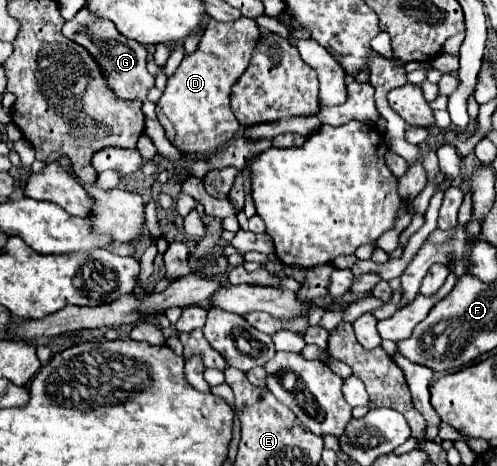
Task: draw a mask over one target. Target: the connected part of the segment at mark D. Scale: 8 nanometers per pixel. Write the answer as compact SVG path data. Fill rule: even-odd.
M242 17L242 21L236 23L218 23L210 19L198 49L184 57L176 73L168 79L164 93L156 103L156 113L166 137L182 153L208 155L234 139L240 123L230 109L230 89L248 69L258 41L260 29L254 19Z

